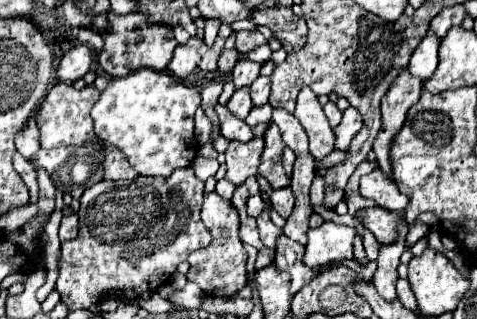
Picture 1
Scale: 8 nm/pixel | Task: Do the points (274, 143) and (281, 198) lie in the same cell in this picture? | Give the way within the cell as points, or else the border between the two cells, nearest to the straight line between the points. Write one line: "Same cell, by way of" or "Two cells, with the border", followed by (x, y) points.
Two cells, with the border (257, 175), (262, 175), (262, 177), (265, 177), (268, 180), (269, 186), (273, 187), (274, 189), (286, 188), (291, 186)

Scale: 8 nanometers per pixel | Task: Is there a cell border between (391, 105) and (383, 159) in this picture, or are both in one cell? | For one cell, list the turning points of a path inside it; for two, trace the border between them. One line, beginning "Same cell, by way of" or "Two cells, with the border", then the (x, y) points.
Same cell, by way of (387, 135)

